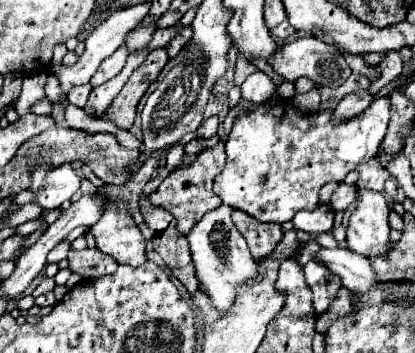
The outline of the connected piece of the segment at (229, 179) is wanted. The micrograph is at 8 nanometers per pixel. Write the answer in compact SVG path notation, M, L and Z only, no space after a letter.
M388 96L376 98L376 102L372 102L360 116L350 120L334 120L334 110L324 108L318 108L316 112L300 112L290 98L280 98L278 102L280 104L272 108L260 104L252 112L238 114L226 140L226 166L214 180L214 194L218 194L226 206L242 210L258 222L284 224L290 222L300 210L314 210L320 204L318 192L324 184L342 182L358 164L364 164L376 156L388 130L390 100Z

